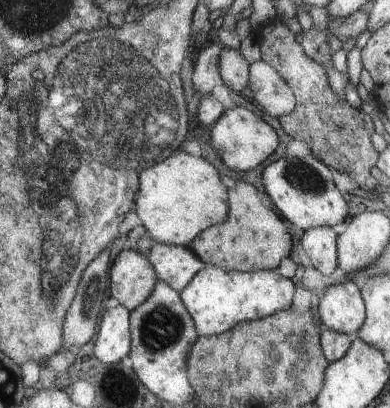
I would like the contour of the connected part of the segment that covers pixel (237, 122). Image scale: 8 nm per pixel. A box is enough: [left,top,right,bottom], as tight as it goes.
[206,105,278,170]

